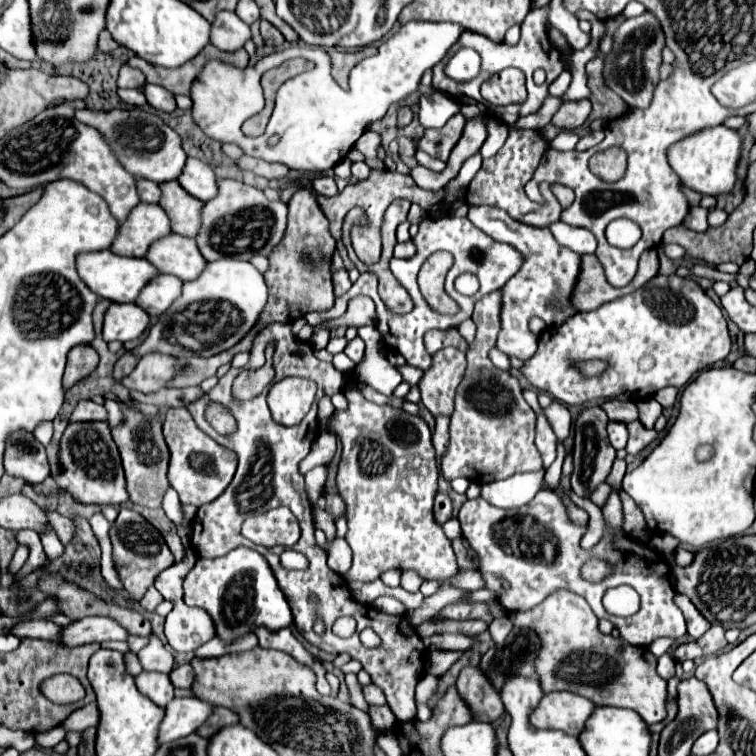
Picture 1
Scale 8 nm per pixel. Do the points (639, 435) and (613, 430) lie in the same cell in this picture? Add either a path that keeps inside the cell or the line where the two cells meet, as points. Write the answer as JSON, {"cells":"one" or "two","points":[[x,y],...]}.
{"cells":"two","points":[[625,449],[629,439],[629,433],[626,424]]}

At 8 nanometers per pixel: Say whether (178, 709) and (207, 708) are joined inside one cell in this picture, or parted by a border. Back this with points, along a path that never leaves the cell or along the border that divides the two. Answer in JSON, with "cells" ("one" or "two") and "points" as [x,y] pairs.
{"cells":"one","points":[[193,711]]}

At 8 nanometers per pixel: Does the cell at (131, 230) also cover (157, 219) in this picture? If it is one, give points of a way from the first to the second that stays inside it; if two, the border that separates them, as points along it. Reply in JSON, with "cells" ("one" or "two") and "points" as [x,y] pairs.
{"cells":"one","points":[[156,230]]}

